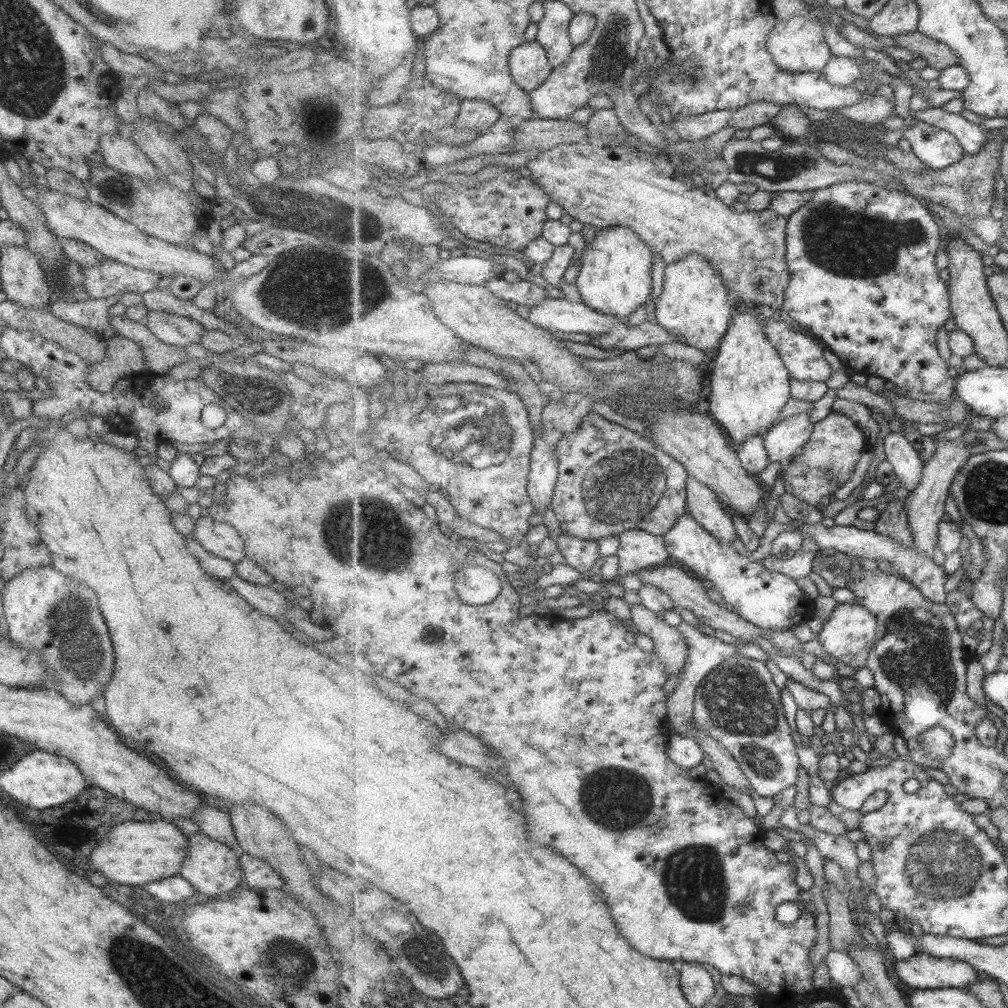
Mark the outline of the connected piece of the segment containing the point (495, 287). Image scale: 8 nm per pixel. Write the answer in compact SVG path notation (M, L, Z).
M498 275L497 278L490 278L485 286L499 298L506 301L515 301L517 304L528 306L531 309L549 298L545 288L540 288L527 279L509 283L501 275Z

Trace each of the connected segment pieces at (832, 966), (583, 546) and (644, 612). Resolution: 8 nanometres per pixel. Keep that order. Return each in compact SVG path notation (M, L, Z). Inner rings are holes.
M832 950L826 956L826 966L833 983L847 985L855 990L866 987L866 982L862 980L861 969L849 953Z
M562 533L555 543L565 562L587 576L596 571L601 562L599 542L589 542L589 540Z
M642 603L632 607L632 614L638 632L652 639L653 650L658 652L666 674L669 677L681 674L690 649L681 630L666 623L663 618L655 616L655 612Z

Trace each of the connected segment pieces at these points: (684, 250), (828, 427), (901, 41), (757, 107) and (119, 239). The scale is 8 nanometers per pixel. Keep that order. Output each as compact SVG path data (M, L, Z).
M590 141L562 144L539 153L525 166L532 174L534 182L550 196L551 201L558 203L564 213L583 225L590 224L598 230L614 226L631 227L666 264L685 258L691 253L702 254L726 278L733 301L743 300L753 306L765 304L775 310L782 308L786 302L786 288L790 283L790 270L786 259L790 217L778 215L770 209L739 214L727 207L718 197L718 188L730 181L730 168L724 155L719 155L698 168L697 172L705 182L703 186L697 186L688 174L681 174L660 146L649 143L598 146Z
M831 412L814 426L814 432L788 469L781 474L786 492L795 498L819 506L823 497L833 495L838 487L847 482L853 474L861 454L868 449L865 434L847 416Z
M919 30L900 34L893 38L897 46L911 51L916 58L925 59L929 67L933 67L938 71L959 64L959 57L953 53L951 47L923 34Z
M769 101L749 103L742 109L734 111L734 117L727 127L751 130L758 126L772 124L781 109L782 105Z
M47 186L37 194L37 200L33 202L44 216L45 228L57 236L59 241L78 240L98 250L104 257L132 266L138 269L147 269L160 274L162 277L176 277L185 275L196 278L198 281L207 284L215 276L220 276L223 281L225 269L219 275L213 265L211 256L203 255L194 248L183 248L175 246L161 239L147 236L134 224L125 222L122 218L115 216L112 212L105 210L102 206L89 201L88 199L71 198L63 196L59 192L50 190Z

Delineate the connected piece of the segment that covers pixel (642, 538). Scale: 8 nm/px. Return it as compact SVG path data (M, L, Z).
M634 529L623 532L617 539L620 542L617 551L620 558L619 577L635 570L659 566L671 560L664 536Z

